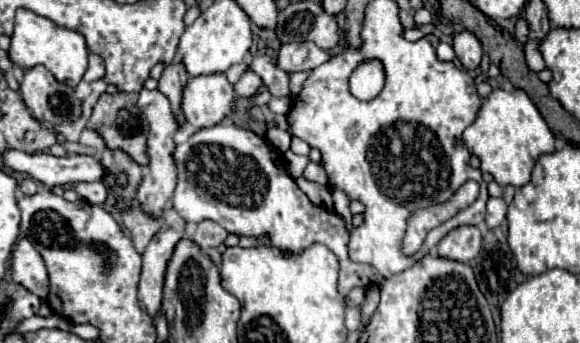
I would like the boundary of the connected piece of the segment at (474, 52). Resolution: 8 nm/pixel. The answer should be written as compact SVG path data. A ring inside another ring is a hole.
M460 32L454 36L454 52L458 56L458 60L462 62L462 66L466 70L476 70L480 66L482 60L482 44L478 42L478 38L470 32Z

